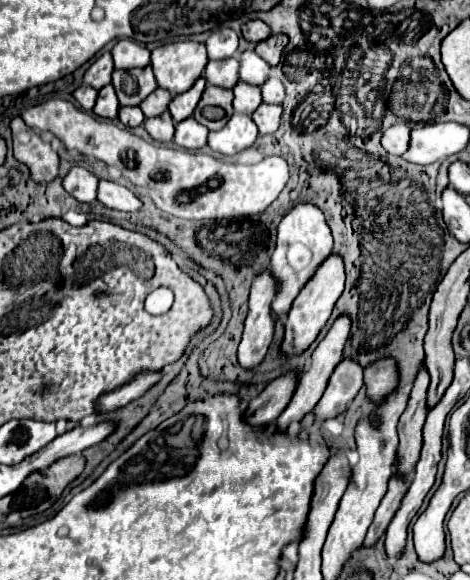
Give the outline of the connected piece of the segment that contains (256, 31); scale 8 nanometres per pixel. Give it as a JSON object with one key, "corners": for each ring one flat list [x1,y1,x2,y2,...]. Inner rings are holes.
{"corners":[[252,20,242,26,242,36,244,36,244,40,258,44,270,36,270,28,260,20]]}

